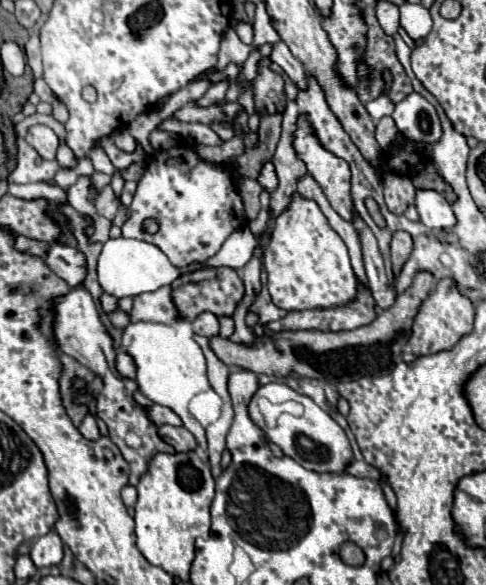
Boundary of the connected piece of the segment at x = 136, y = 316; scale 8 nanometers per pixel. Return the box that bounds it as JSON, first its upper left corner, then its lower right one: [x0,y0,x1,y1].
[129,286,177,324]

